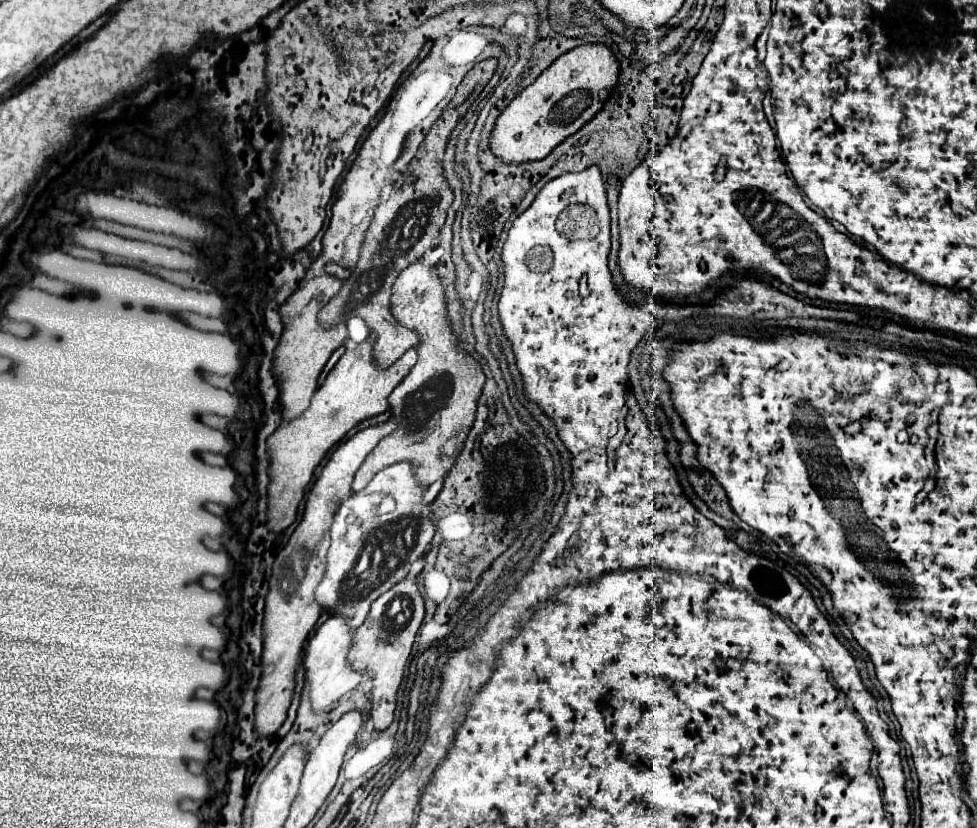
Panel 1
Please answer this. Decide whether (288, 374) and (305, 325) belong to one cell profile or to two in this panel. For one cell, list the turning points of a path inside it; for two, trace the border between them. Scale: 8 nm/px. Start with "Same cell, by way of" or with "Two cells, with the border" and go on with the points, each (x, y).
Same cell, by way of (307, 352)

